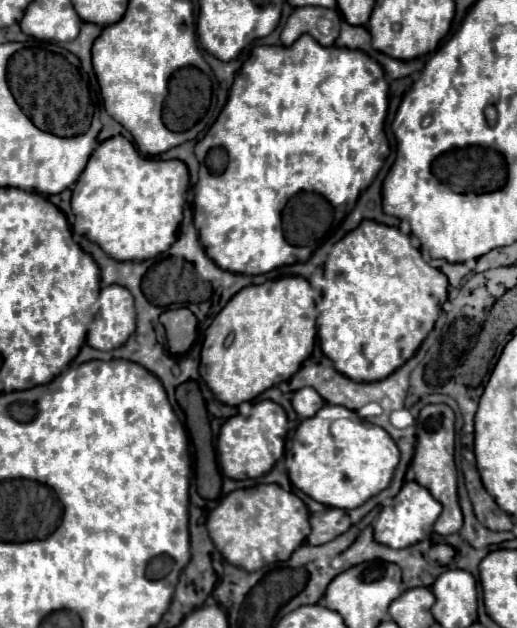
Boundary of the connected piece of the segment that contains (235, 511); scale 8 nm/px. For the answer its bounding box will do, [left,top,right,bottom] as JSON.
[206,485,310,571]

